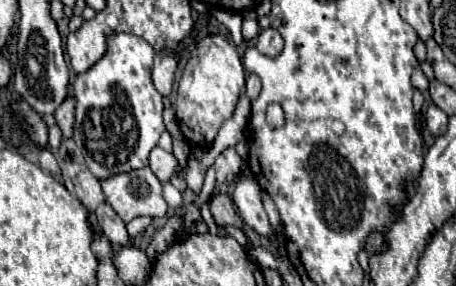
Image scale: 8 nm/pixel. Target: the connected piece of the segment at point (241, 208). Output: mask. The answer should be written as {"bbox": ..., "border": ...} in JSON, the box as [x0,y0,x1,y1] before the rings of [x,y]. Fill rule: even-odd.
{"bbox":[233,174,271,236],"border":[[[245,174],[243,178],[237,180],[235,192],[233,192],[233,202],[237,206],[239,216],[243,218],[243,222],[247,226],[251,226],[261,236],[271,234],[269,218],[267,218],[267,212],[261,202],[261,188],[251,174]]]}

